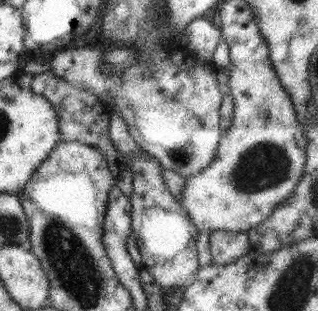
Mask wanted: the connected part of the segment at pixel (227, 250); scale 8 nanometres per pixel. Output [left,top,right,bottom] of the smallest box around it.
[209,229,251,265]

